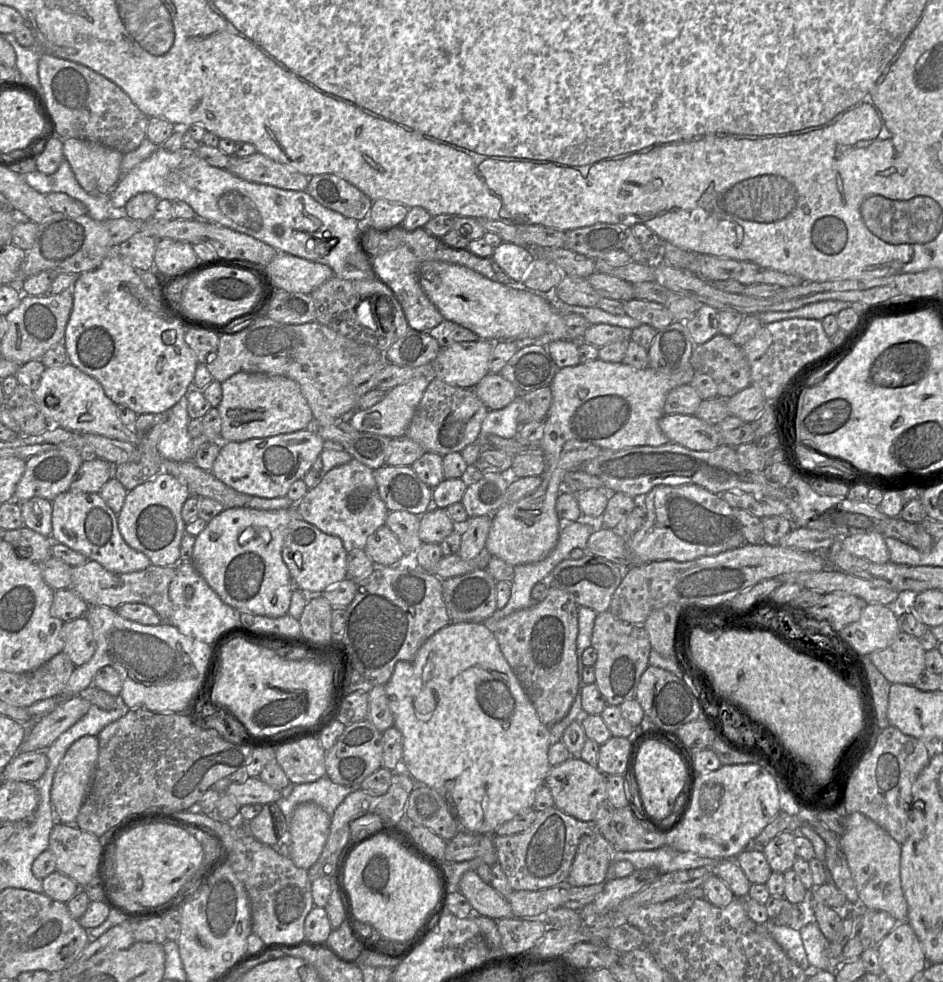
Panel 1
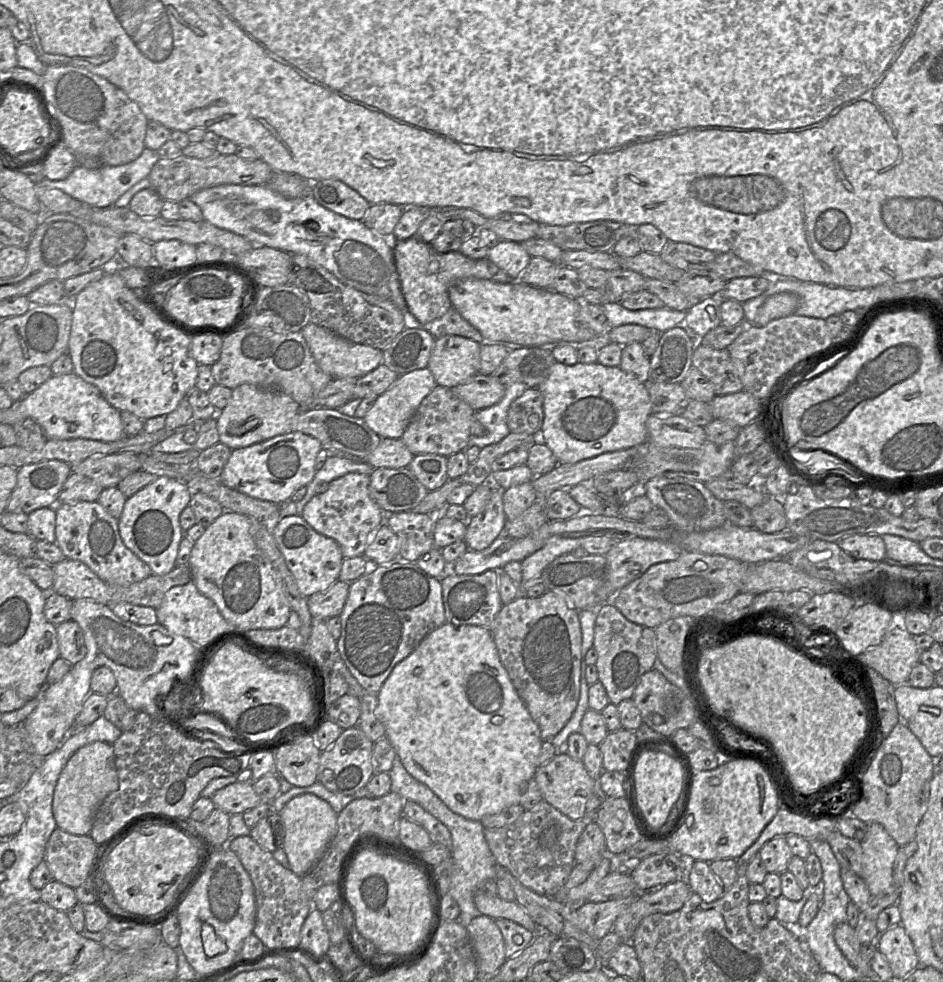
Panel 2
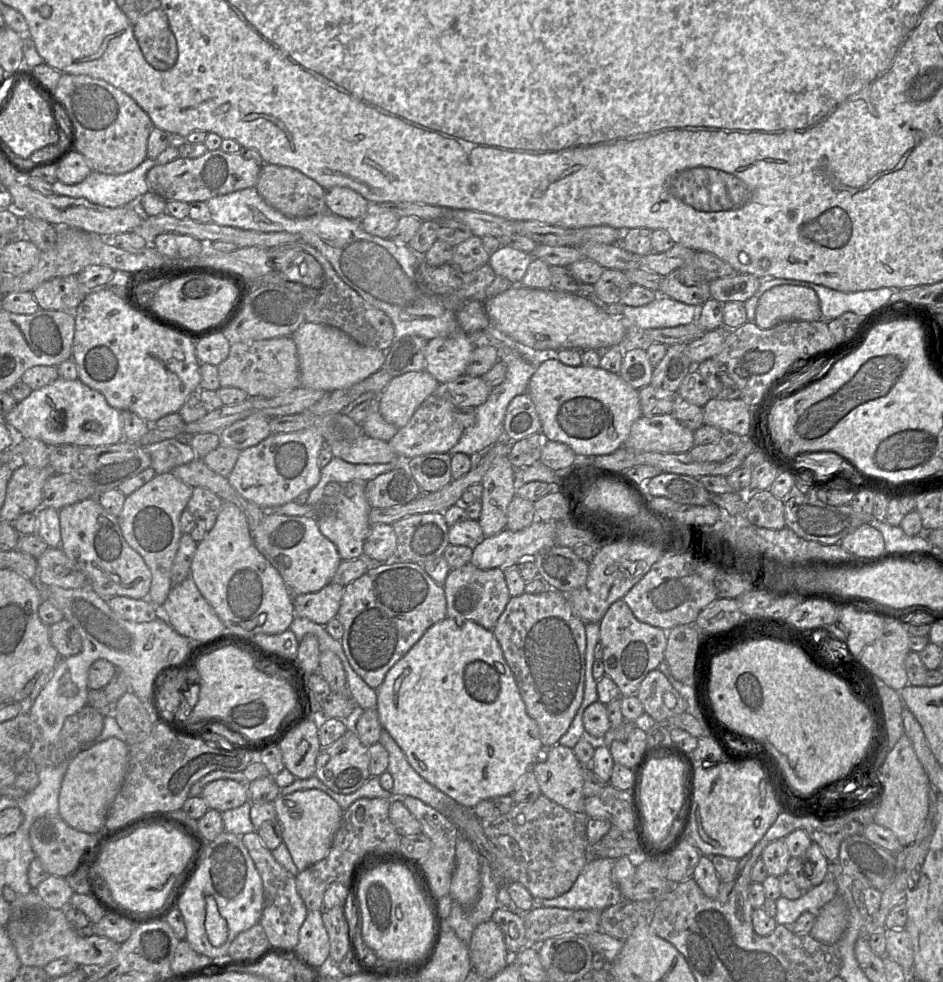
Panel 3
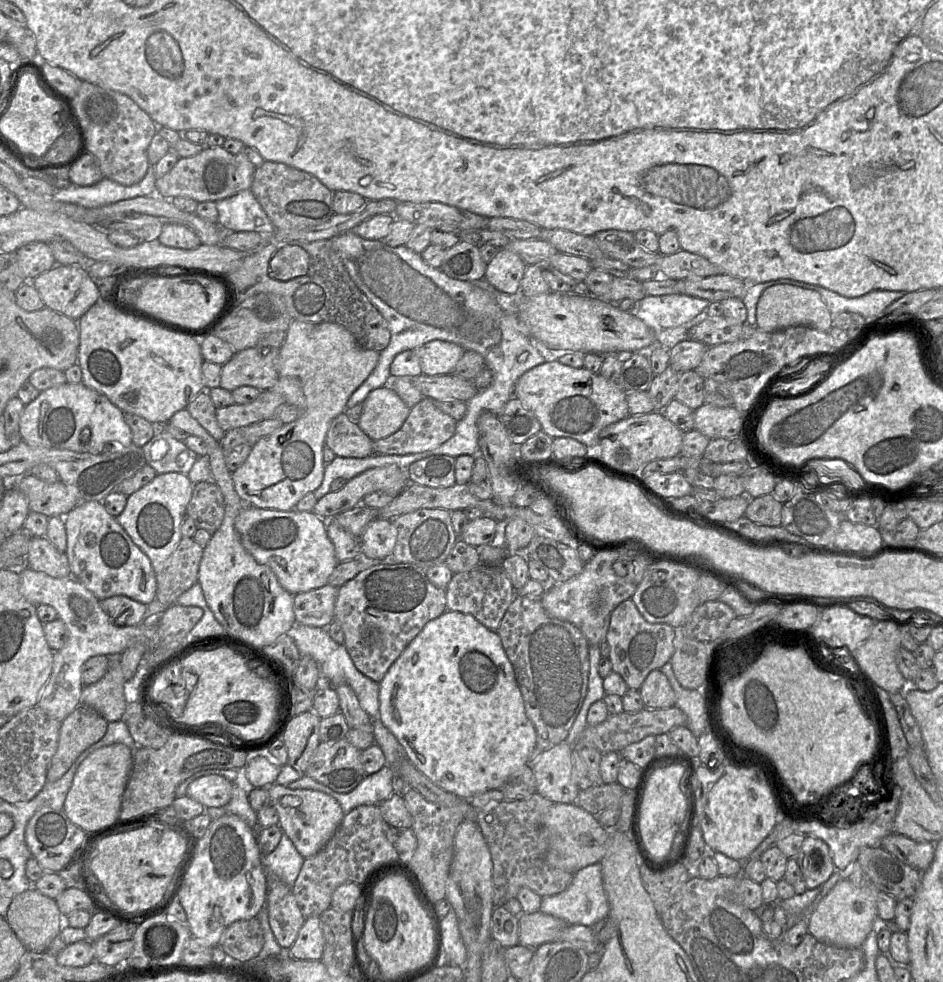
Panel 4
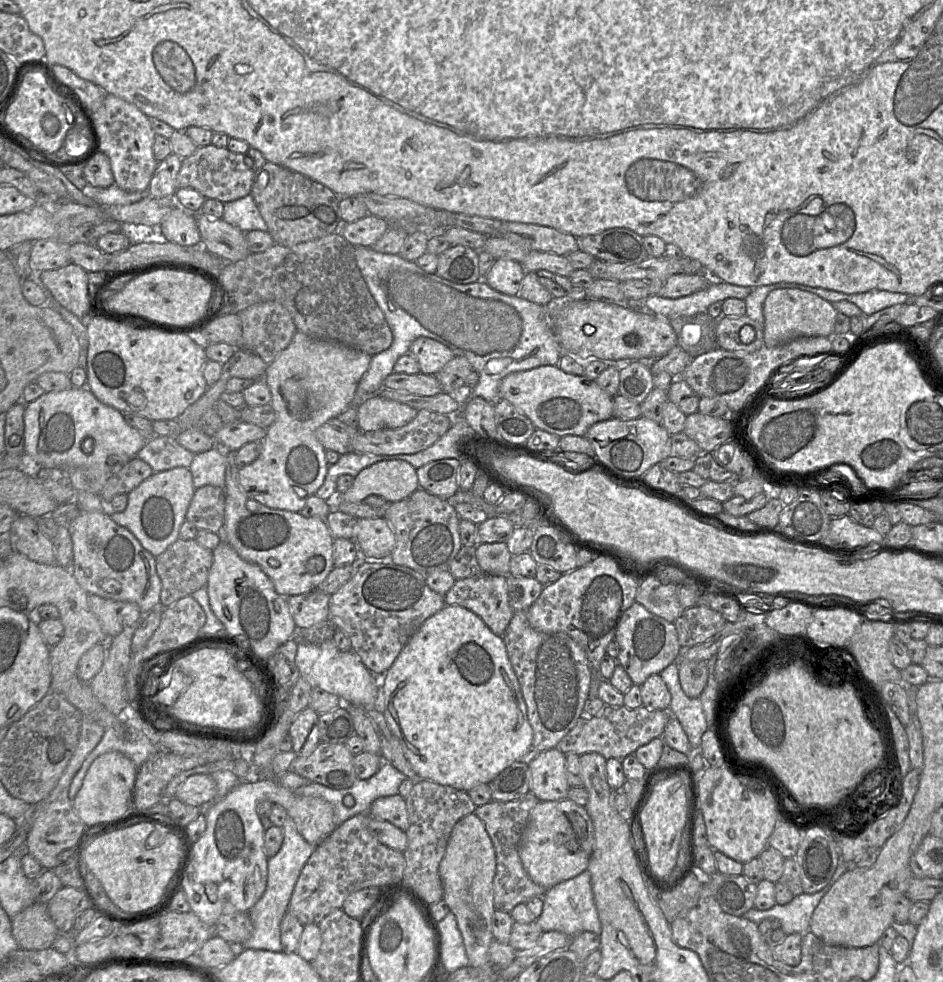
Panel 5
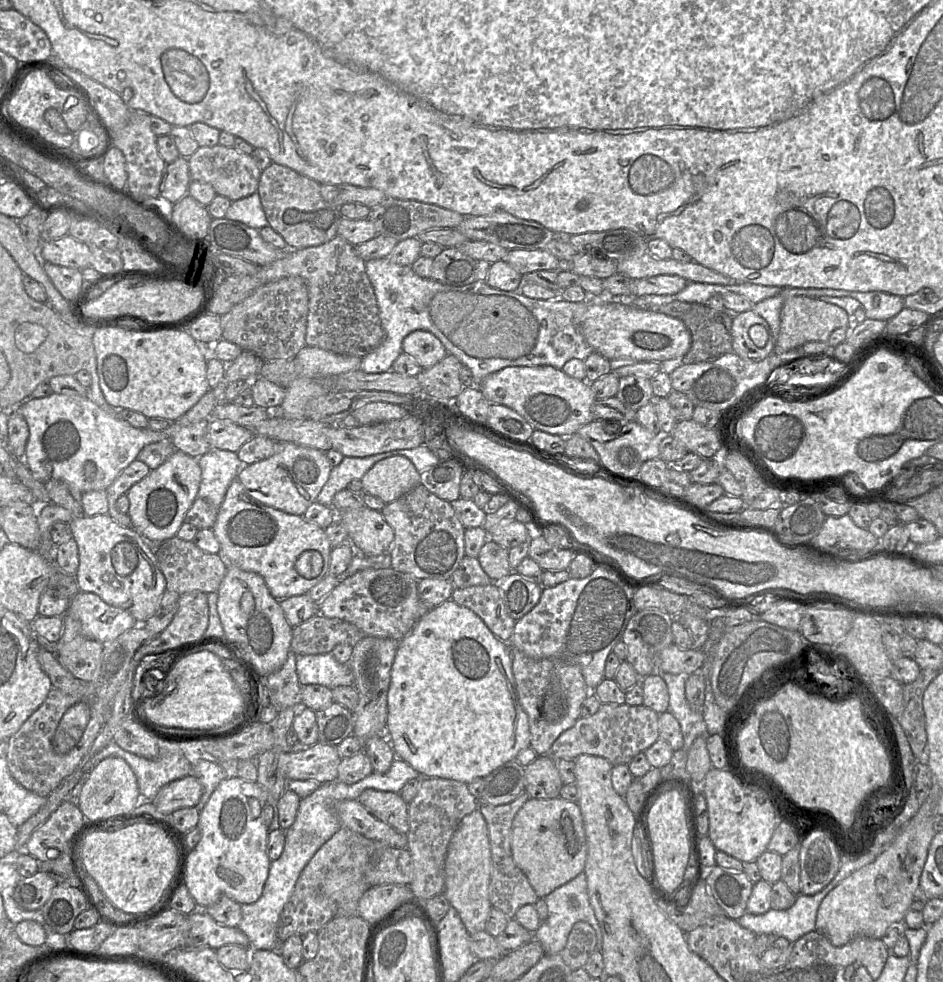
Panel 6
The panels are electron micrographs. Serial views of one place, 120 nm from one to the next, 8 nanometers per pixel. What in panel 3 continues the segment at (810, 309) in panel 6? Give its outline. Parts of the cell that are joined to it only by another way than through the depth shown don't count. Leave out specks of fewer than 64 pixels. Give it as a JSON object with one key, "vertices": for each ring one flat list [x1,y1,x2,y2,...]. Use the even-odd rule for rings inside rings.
{"vertices":[[779,285,759,299,754,323,770,329,787,321,819,321,822,319,817,293,807,287]]}

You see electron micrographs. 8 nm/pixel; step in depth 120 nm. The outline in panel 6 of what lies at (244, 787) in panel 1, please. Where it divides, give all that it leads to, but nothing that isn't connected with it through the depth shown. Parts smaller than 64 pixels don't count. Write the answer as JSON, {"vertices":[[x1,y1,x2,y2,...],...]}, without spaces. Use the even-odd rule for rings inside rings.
{"vertices":[[194,775,163,786,153,800,157,810,164,816,170,816,181,808,195,807,203,794,203,786]]}

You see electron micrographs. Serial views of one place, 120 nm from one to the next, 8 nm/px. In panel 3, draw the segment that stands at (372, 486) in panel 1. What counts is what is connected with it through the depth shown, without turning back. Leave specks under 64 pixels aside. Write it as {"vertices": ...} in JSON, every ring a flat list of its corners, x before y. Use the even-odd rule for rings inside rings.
{"vertices":[[352,481,341,484,340,491,321,499,316,505,316,521,320,532,337,548,342,560,352,560,363,556,363,546,371,524,369,513,372,509,365,496,365,483]]}

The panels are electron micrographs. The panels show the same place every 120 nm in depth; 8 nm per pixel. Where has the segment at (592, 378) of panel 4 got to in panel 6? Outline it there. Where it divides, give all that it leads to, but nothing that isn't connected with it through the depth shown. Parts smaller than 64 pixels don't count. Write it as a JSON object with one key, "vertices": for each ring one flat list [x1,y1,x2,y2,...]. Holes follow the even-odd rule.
{"vertices":[[549,365,505,367,485,377,480,390,491,404,502,404,515,410,534,430,564,438,593,420,592,405,596,398,590,383]]}

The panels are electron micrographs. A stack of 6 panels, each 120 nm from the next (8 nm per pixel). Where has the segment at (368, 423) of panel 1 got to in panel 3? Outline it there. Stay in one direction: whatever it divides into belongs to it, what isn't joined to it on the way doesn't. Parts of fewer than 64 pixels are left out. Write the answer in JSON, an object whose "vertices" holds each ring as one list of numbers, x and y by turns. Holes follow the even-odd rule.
{"vertices":[[425,370,393,377,379,396,381,416,397,429,404,427,438,386,437,380]]}

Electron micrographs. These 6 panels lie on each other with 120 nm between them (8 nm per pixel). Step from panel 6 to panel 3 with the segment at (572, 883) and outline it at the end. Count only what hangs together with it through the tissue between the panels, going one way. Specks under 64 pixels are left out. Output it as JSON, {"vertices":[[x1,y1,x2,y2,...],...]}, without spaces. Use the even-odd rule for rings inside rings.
{"vertices":[[611,858,589,860,566,893,536,901,536,905,570,910,605,910,614,901,622,899,613,879,614,862]]}

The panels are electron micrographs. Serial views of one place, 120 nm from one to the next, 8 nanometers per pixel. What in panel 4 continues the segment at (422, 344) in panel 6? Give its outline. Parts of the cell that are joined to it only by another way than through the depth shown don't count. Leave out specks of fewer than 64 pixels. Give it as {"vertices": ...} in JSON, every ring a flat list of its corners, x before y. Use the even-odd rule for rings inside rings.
{"vertices":[[432,340,416,349,422,374,437,376,453,374,465,349,458,344]]}

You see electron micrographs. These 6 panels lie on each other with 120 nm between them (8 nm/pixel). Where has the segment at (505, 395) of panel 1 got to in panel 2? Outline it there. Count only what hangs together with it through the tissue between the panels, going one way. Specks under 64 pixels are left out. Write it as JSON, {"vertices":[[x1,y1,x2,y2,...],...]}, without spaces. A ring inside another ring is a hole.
{"vertices":[[477,373,465,382,450,388,475,411,498,403,506,393,506,386,492,375]]}

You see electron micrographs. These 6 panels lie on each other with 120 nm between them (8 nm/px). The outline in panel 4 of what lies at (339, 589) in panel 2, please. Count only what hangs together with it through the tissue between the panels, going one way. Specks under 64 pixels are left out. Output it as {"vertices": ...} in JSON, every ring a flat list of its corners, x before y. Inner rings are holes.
{"vertices":[[327,584,318,589,294,595,293,609,296,622,309,627,327,628,335,620,334,608,338,589,339,588]]}

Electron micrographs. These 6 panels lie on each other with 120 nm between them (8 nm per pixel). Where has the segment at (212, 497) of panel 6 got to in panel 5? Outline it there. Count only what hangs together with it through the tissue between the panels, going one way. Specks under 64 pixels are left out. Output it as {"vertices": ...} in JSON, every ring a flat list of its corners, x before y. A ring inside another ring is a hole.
{"vertices":[[219,446,197,453,189,467,195,489,210,485,224,489,227,461,226,452]]}

